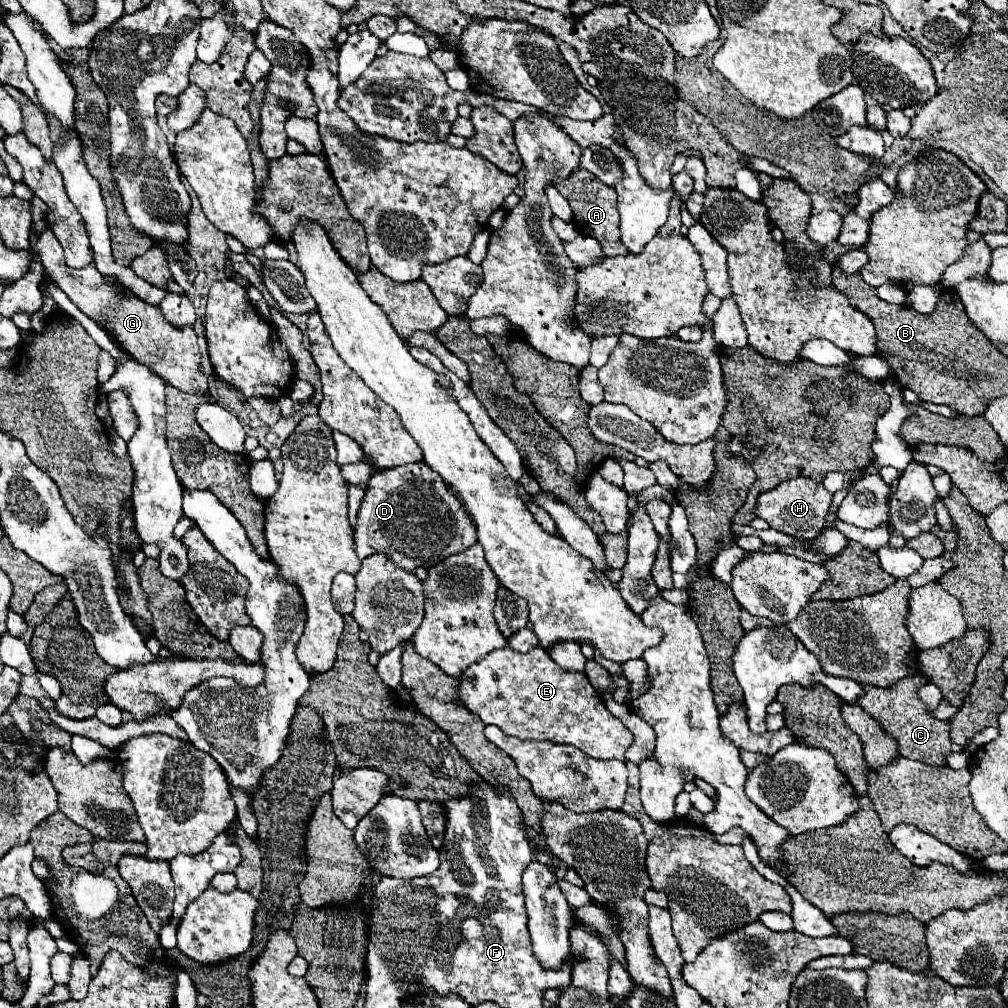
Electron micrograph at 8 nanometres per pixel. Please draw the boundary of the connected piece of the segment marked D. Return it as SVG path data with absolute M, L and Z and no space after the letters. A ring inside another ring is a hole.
M425 462L379 470L371 476L355 526L359 558L385 554L399 568L413 572L417 566L431 568L475 542L477 534L473 520L463 510L459 498L443 484L443 478L427 468Z

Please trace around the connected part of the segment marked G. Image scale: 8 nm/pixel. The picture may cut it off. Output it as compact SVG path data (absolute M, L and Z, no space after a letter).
M49 228L43 232L31 230L29 244L33 250L37 250L49 278L69 296L69 300L99 326L105 326L107 332L115 336L115 340L125 344L135 360L151 366L151 370L155 370L165 382L183 392L207 392L207 376L201 370L201 352L193 328L171 328L171 324L163 320L159 306L151 306L141 298L123 292L121 288L111 288L95 267L93 252L91 263L85 268L69 268L63 262L59 240Z

